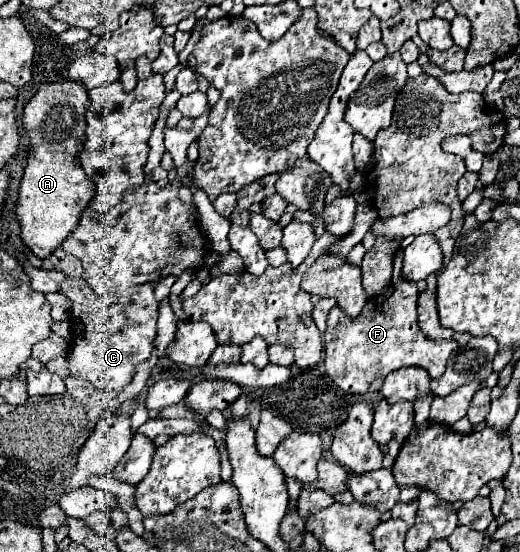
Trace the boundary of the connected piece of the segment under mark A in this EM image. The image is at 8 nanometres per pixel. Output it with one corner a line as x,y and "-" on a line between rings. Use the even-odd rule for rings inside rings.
64,80
54,84
42,84
34,98
26,104
22,122
30,136
28,166
20,182
20,198
16,214
22,228
24,244
38,256
46,258
62,240
78,226
82,210
94,198
94,184
84,174
78,152
84,142
86,120
84,114
90,106
84,84

